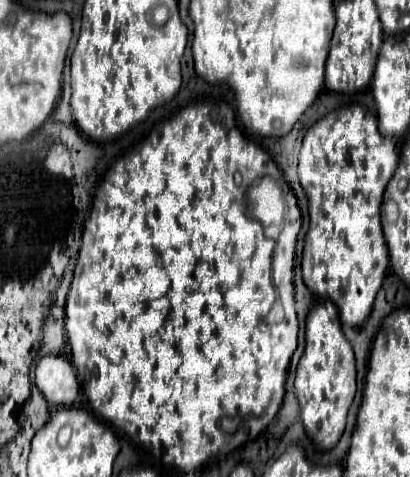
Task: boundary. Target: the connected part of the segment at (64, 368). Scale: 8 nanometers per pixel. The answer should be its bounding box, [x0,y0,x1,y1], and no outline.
[36,354,80,406]

